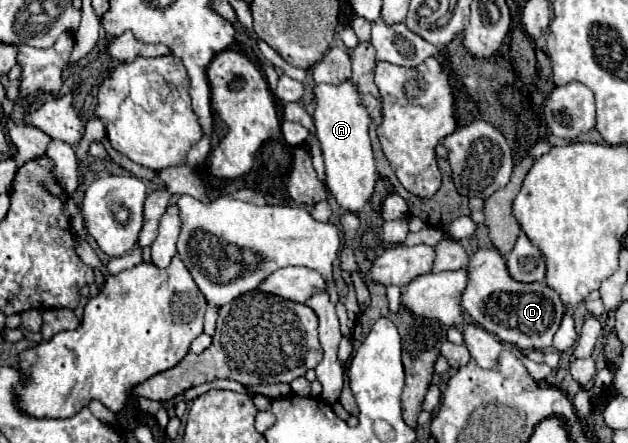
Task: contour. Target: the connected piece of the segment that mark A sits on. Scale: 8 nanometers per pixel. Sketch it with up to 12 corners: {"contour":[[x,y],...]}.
{"contour":[[316,84],[312,118],[328,190],[344,210],[372,196],[372,122],[358,86]]}

